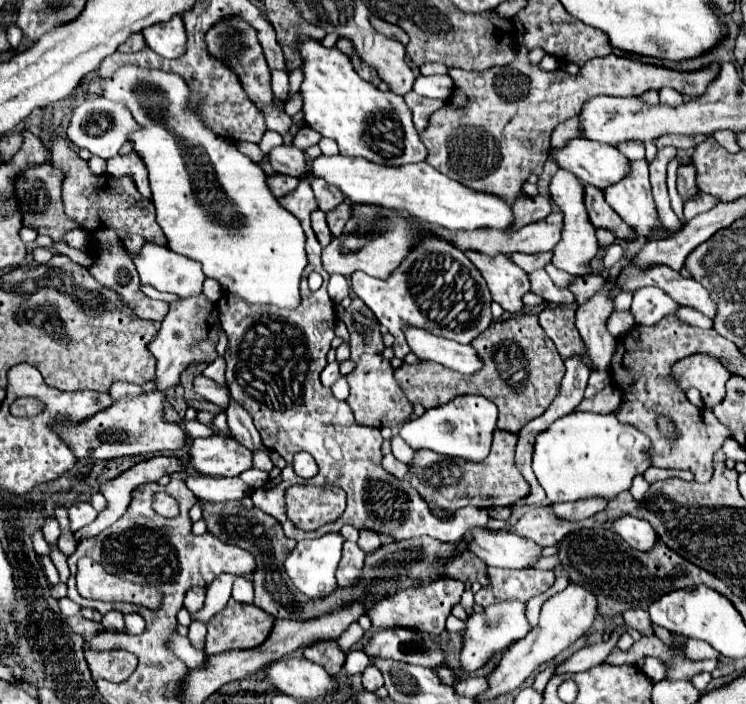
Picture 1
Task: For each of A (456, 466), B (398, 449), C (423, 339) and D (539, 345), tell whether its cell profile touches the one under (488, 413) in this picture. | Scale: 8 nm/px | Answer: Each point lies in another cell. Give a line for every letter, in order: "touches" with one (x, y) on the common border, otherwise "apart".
A: touches (460, 457)
B: touches (404, 440)
C: apart
D: touches (471, 394)

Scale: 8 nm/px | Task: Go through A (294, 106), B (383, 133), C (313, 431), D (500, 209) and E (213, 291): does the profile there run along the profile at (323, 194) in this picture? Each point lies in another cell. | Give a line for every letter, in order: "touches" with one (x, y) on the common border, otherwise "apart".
A: apart
B: apart
C: touches (314, 196)
D: touches (332, 185)
E: apart

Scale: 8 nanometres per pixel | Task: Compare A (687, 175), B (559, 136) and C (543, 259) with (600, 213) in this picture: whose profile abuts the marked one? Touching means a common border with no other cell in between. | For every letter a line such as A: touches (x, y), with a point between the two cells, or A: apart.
A: apart
B: apart
C: apart

